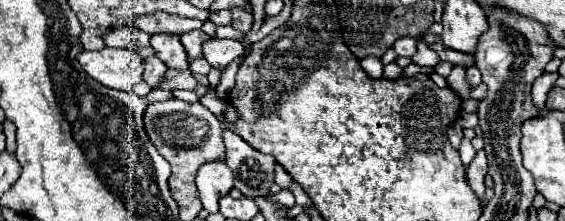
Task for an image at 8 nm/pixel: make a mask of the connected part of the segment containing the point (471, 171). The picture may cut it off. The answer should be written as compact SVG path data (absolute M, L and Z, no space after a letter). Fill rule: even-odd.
M478 151L476 157L472 159L472 163L466 167L466 181L472 187L472 191L478 195L478 199L484 197L484 177L488 173L488 161L486 161L486 153Z

